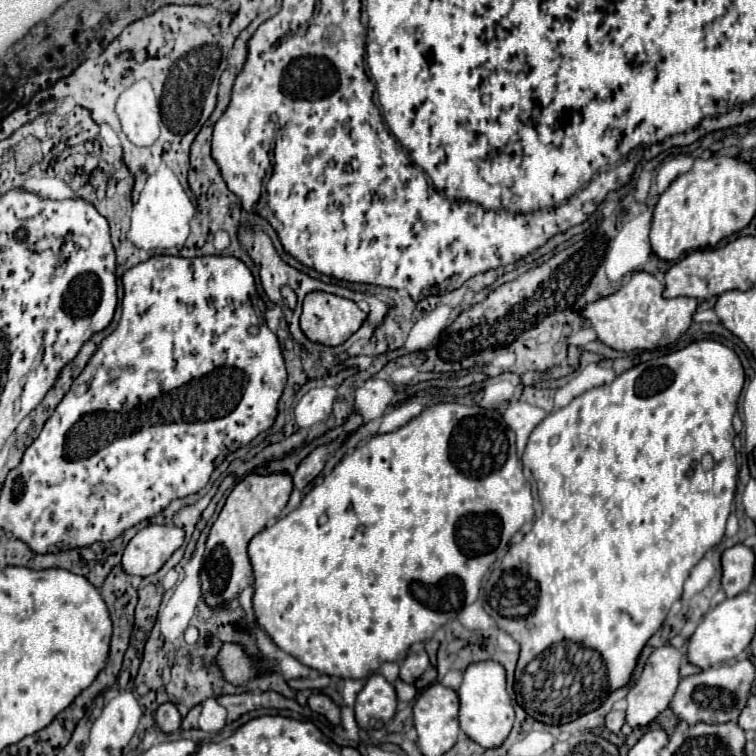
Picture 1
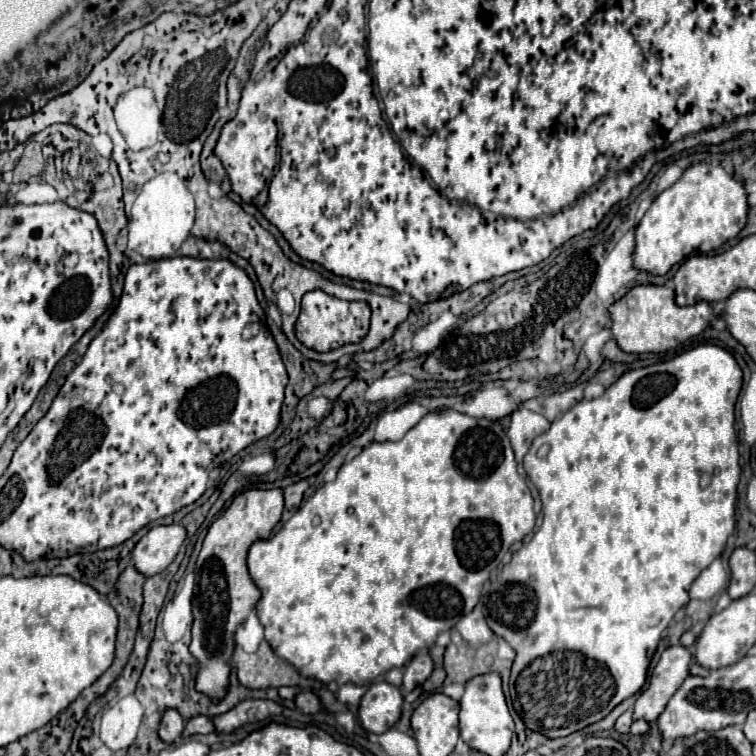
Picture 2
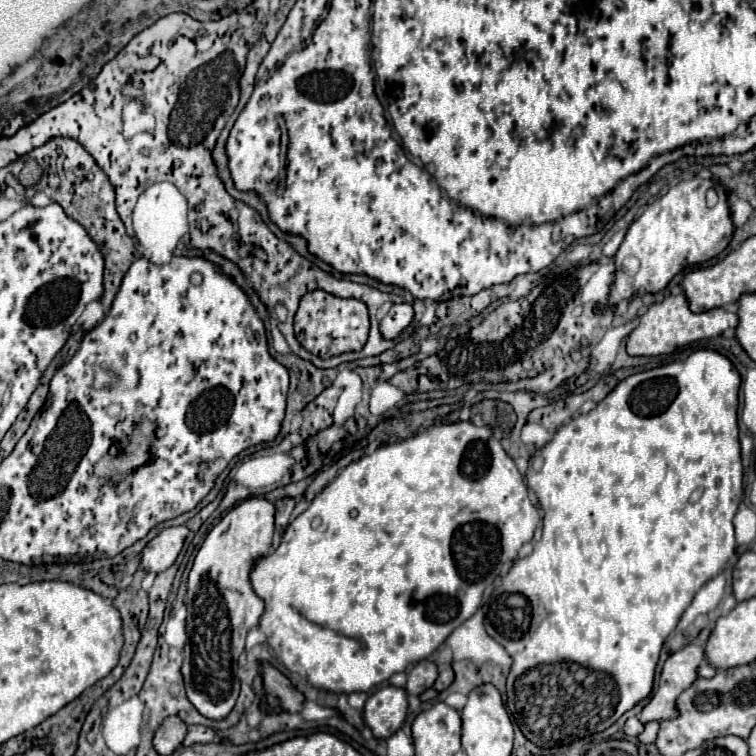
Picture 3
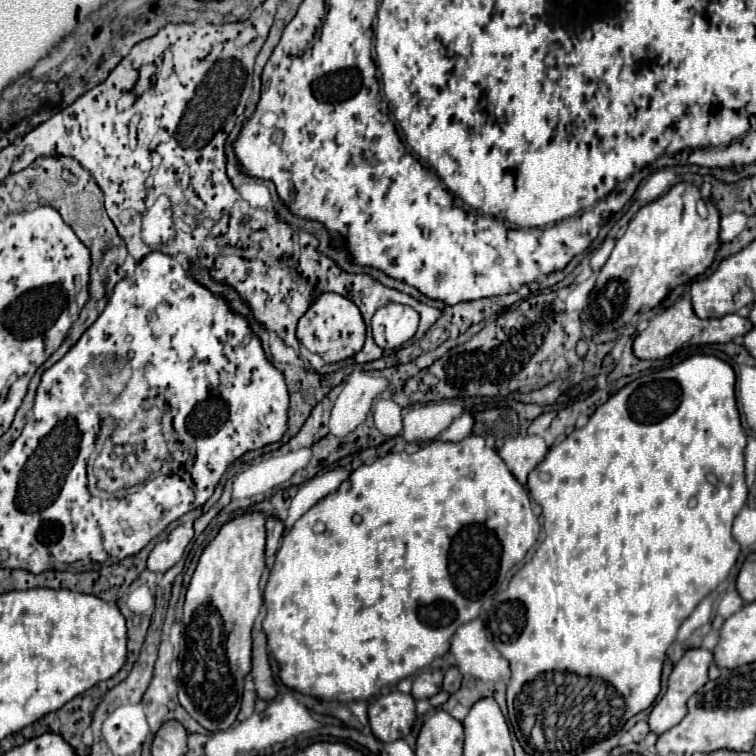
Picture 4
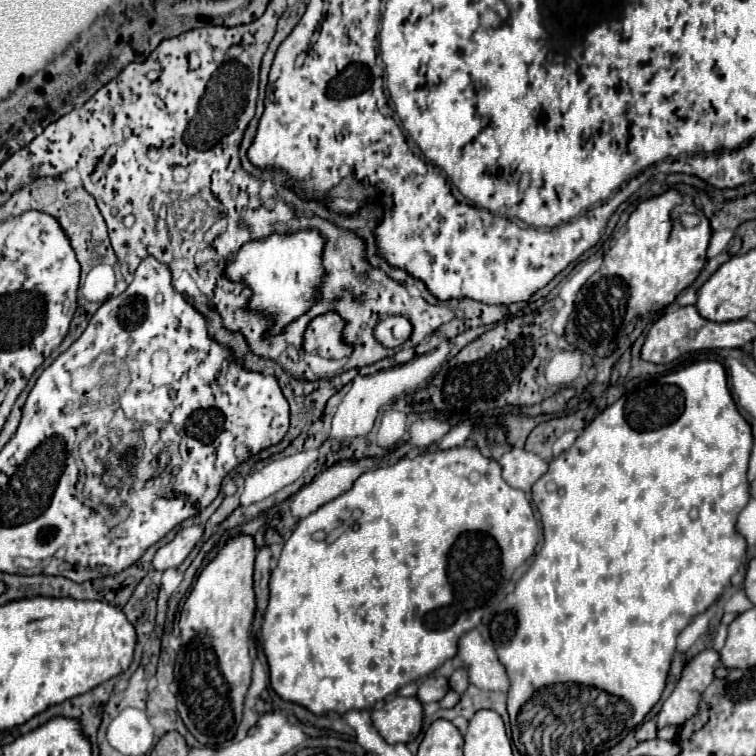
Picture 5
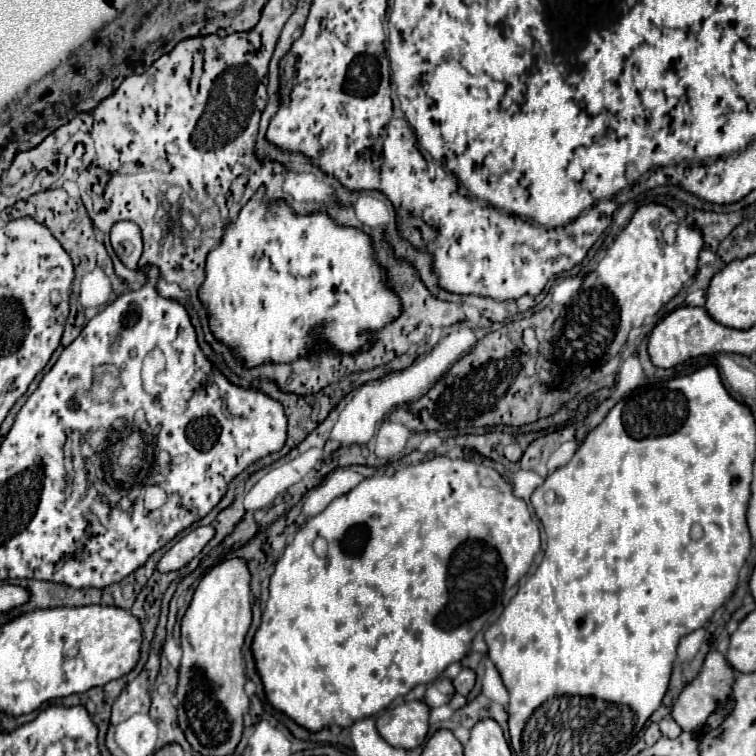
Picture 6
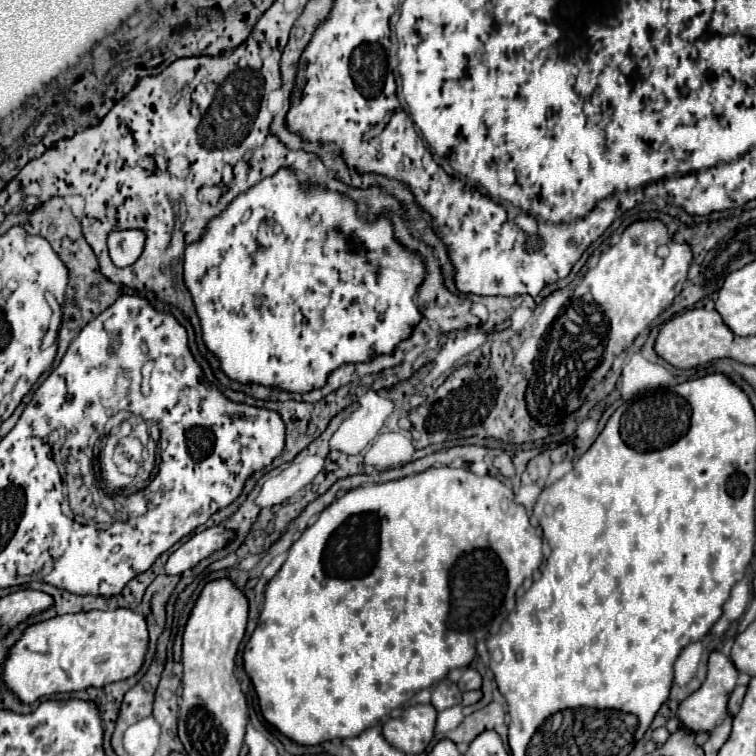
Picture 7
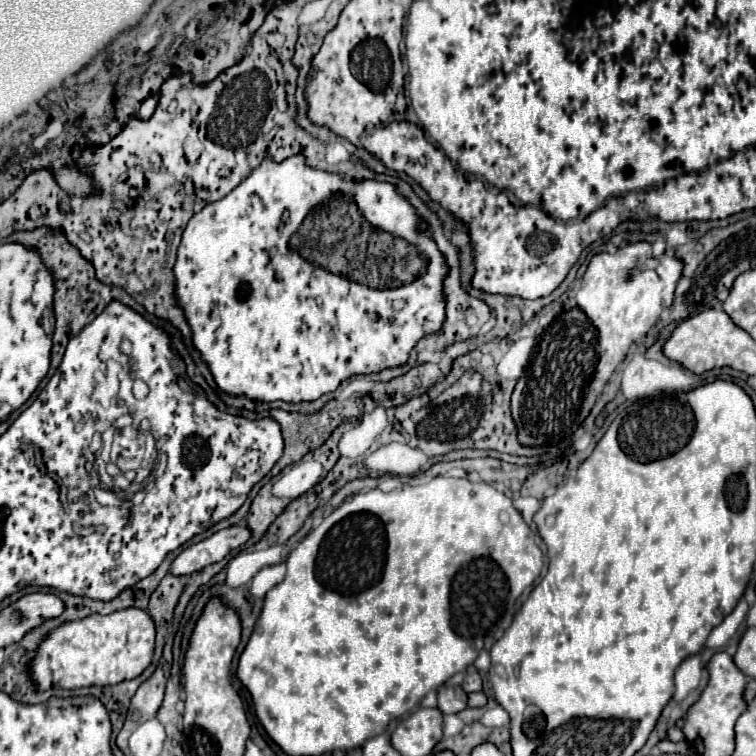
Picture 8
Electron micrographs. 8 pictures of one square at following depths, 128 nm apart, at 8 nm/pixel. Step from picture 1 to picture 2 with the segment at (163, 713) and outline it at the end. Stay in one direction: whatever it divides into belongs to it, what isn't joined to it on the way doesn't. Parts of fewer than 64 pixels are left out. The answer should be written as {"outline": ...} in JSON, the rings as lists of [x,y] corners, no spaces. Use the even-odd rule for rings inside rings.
{"outline":[[[166,710],[160,722],[160,740],[164,744],[174,744],[184,730],[184,720],[176,710]]]}

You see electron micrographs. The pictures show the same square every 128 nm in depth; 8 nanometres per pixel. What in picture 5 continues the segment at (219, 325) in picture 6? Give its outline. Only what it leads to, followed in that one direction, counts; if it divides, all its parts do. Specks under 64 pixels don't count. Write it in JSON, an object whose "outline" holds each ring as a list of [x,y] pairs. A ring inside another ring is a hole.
{"outline":[[[314,228],[298,230],[298,232],[292,232],[292,234],[274,232],[274,234],[266,236],[264,240],[246,242],[234,254],[234,258],[228,260],[228,264],[224,268],[224,276],[232,282],[244,282],[252,290],[252,296],[248,300],[248,310],[250,312],[262,312],[272,320],[272,326],[264,332],[264,336],[280,334],[288,324],[298,320],[302,314],[306,314],[320,300],[320,284],[322,284],[322,278],[324,278],[324,266],[322,266],[324,244],[326,244],[326,238]]]}

